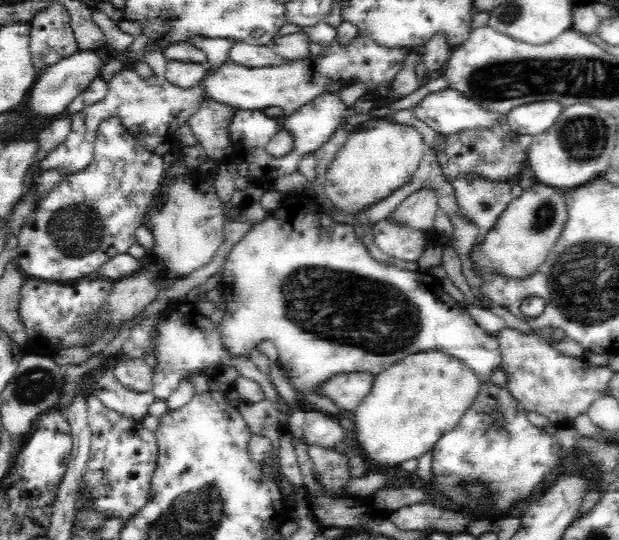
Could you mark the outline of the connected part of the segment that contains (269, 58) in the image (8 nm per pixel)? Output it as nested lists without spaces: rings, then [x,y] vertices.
[[[236,42],[228,54],[229,61],[235,61],[242,67],[266,67],[269,64],[283,64],[286,59],[273,53],[268,44],[264,46],[250,45],[246,42]]]

